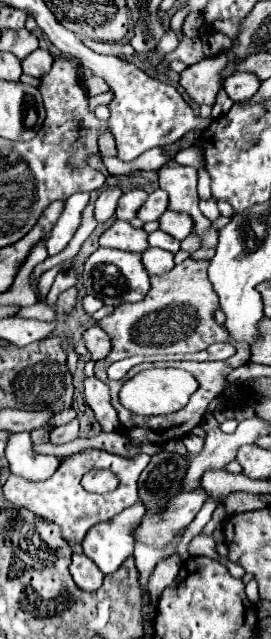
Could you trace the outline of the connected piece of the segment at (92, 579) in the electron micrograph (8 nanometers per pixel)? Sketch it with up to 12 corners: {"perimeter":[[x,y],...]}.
{"perimeter":[[84,554],[72,556],[70,574],[84,592],[96,592],[104,578]]}

